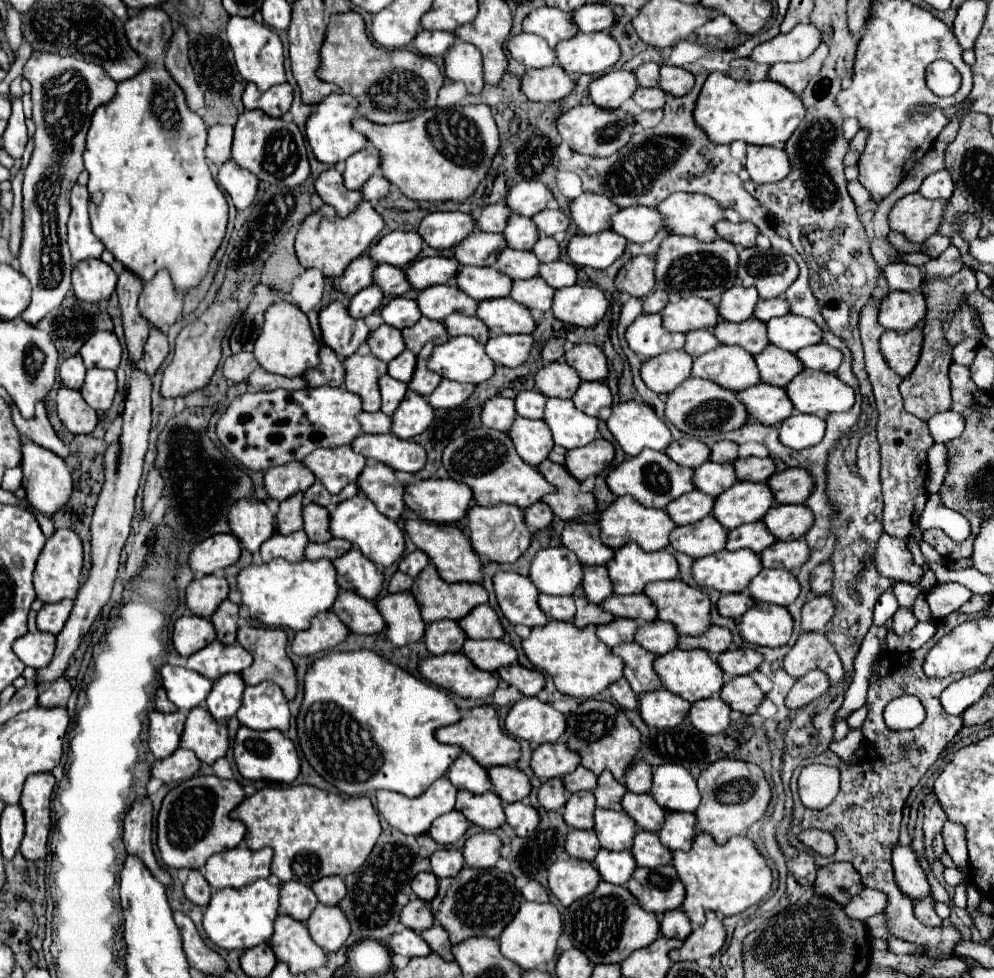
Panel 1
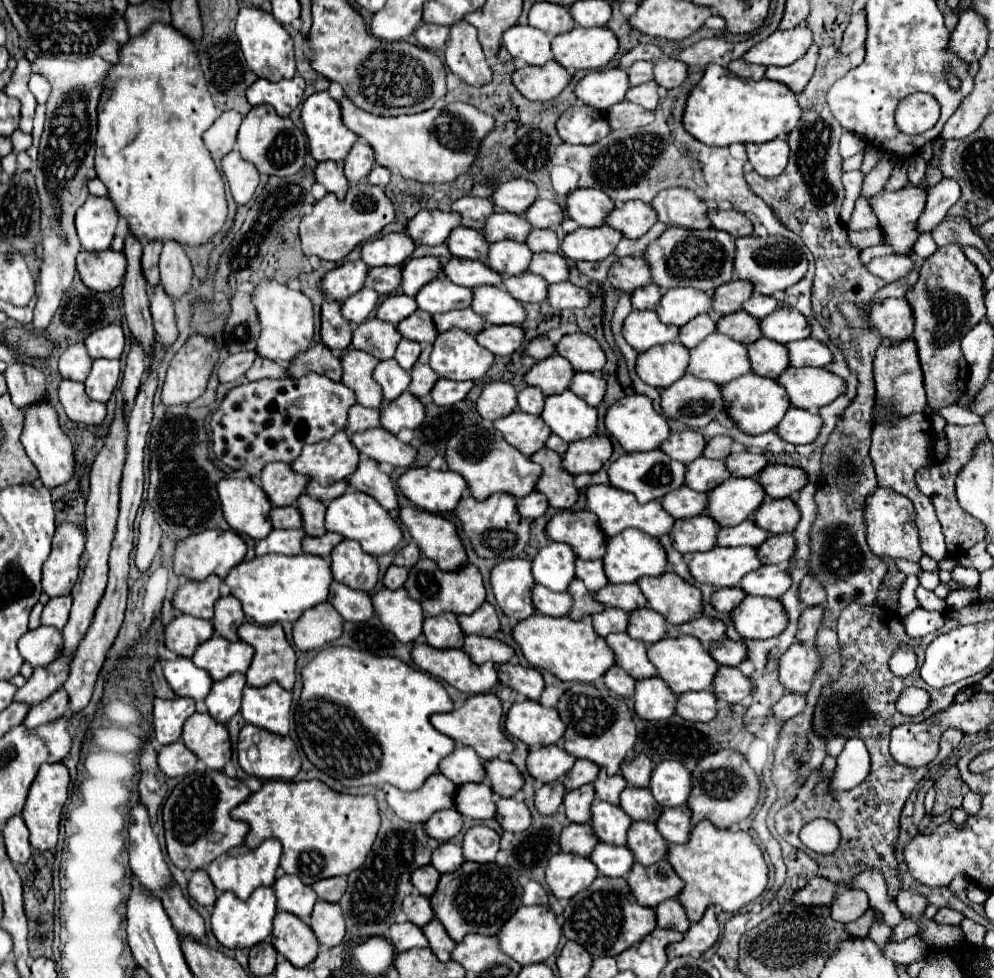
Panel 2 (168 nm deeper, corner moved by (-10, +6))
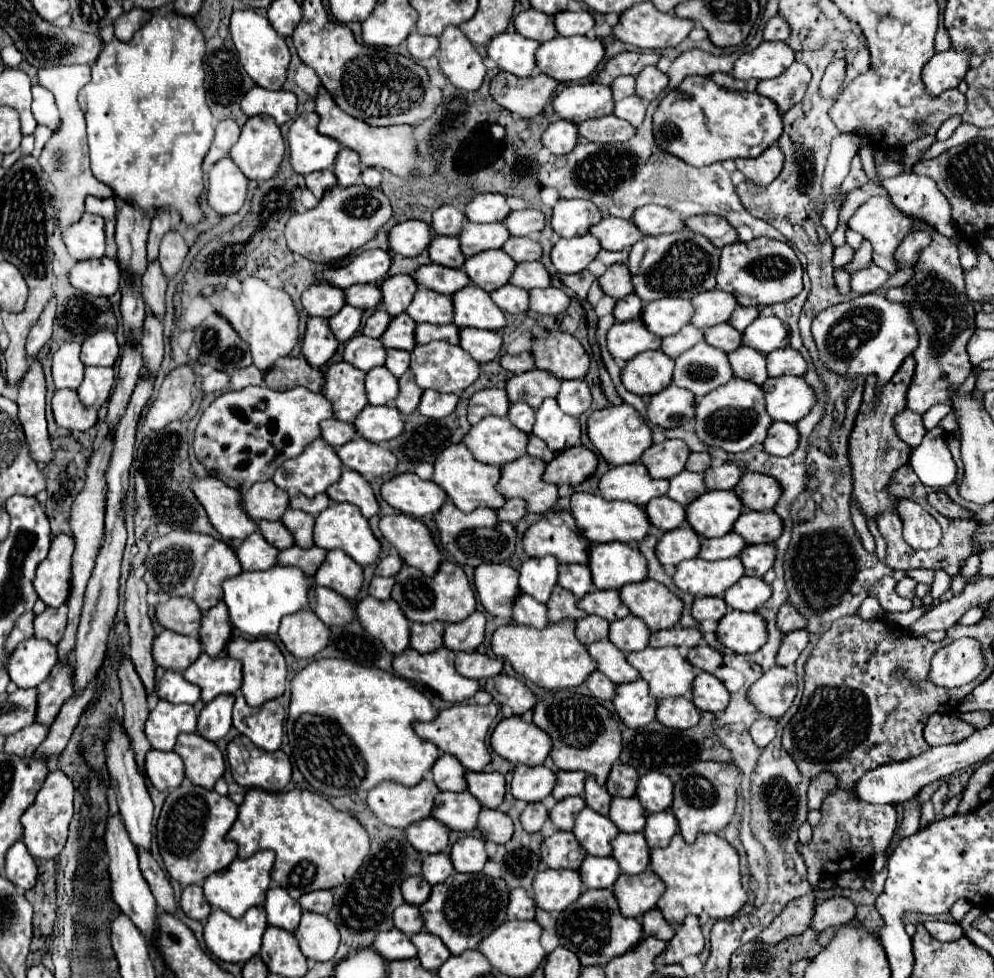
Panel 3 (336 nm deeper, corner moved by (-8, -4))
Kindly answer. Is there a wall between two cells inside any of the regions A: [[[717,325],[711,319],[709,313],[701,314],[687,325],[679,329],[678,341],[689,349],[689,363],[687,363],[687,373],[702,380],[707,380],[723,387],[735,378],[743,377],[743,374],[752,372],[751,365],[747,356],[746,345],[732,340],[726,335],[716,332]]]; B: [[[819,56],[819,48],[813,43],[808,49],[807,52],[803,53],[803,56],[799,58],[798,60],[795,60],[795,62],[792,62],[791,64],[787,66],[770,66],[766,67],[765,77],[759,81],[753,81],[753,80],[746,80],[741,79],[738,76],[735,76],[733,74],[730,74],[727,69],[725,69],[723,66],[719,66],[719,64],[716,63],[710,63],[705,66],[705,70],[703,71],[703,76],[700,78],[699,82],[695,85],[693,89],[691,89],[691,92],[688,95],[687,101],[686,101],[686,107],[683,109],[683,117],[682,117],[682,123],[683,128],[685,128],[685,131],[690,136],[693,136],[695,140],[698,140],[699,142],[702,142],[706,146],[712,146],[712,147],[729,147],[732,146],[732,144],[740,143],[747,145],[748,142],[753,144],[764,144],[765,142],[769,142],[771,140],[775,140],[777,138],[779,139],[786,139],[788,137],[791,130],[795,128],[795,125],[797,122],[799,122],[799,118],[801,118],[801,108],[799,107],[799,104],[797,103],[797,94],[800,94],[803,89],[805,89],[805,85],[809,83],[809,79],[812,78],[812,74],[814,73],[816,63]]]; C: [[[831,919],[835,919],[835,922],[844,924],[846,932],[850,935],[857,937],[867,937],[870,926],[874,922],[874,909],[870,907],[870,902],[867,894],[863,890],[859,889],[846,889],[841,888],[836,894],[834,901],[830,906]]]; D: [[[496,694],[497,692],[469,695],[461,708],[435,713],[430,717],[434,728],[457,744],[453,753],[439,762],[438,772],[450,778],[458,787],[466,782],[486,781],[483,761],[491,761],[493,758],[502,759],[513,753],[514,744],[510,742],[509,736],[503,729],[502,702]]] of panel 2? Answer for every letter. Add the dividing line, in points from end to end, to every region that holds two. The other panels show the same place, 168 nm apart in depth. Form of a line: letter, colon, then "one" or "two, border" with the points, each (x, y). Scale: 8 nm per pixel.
A: two, border (715, 332), (709, 333), (689, 349)
B: two, border (764, 78), (780, 81), (796, 94)
C: two, border (870, 908), (858, 918), (844, 924)
D: two, border (457, 744), (468, 745), (480, 759), (484, 760)

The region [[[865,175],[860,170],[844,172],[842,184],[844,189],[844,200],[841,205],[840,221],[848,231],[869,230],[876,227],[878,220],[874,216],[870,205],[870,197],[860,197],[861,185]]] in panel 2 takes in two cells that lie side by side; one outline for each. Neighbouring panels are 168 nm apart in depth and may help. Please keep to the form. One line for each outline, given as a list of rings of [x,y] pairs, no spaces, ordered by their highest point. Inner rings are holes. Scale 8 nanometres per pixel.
[[[860,170],[844,172],[842,174],[842,184],[844,189],[844,200],[841,205],[840,221],[845,225],[849,225],[853,211],[855,209],[855,201],[859,198],[861,185],[865,175]]]
[[[870,197],[857,198],[851,221],[849,221],[849,225],[846,225],[848,231],[873,229],[877,223],[877,217],[874,216],[873,209],[871,209]]]

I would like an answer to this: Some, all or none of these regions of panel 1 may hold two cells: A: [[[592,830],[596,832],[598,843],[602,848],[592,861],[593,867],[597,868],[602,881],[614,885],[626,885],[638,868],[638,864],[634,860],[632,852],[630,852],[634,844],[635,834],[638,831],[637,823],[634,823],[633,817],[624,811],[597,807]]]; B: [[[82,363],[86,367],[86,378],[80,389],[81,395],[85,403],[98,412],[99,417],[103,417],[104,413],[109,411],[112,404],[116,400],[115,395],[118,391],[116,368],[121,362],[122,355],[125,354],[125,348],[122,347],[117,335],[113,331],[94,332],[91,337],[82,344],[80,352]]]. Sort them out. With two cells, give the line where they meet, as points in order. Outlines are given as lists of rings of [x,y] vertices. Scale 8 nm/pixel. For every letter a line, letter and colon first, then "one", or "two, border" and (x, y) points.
A: two, border (602, 849), (627, 849), (629, 851)
B: two, border (86, 369), (100, 367), (114, 371)

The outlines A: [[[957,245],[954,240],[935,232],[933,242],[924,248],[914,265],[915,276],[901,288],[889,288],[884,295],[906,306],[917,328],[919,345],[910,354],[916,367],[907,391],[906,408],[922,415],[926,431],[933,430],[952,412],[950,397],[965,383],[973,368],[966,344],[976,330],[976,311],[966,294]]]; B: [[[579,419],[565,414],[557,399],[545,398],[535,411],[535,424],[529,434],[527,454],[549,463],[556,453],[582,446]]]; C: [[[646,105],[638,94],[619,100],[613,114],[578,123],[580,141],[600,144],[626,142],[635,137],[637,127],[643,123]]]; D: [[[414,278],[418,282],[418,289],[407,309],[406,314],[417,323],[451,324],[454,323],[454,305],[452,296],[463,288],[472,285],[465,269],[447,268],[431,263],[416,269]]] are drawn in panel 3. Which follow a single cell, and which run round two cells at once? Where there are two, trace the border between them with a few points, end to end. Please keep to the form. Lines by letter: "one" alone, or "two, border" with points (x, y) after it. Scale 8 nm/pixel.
A: two, border (949, 402), (933, 404), (921, 414)
B: two, border (531, 433), (540, 437), (555, 453)
C: two, border (613, 114), (626, 119), (636, 129)
D: two, border (418, 285), (424, 285), (440, 293), (447, 293), (451, 297)

